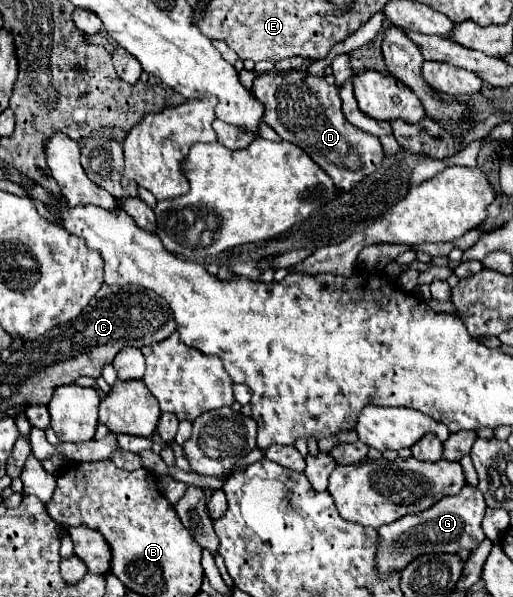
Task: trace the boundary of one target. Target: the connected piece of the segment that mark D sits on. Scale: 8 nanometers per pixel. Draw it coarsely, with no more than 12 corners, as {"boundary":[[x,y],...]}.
{"boundary":[[264,73],[264,121],[350,191],[380,169],[378,137],[346,121],[338,87]]}

